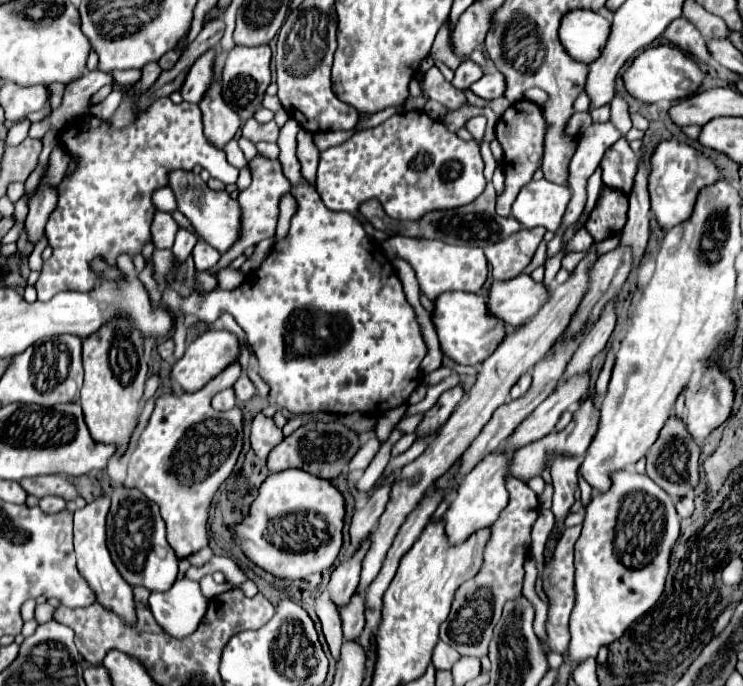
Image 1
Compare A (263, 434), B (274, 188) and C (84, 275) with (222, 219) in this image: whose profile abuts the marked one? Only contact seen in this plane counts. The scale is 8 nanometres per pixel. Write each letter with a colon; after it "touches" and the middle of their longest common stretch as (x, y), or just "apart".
A: apart
B: touches (239, 228)
C: touches (176, 170)

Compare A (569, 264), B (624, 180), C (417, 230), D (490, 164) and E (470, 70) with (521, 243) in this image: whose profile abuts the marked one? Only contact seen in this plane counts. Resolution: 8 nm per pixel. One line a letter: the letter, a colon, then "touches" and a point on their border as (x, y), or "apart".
A: apart
B: apart
C: touches (503, 238)
D: apart
E: apart

